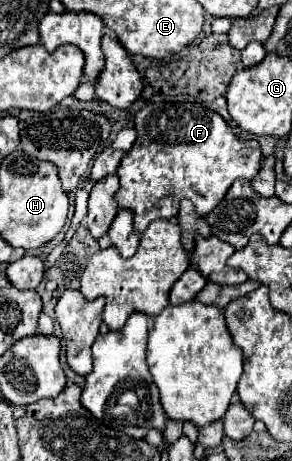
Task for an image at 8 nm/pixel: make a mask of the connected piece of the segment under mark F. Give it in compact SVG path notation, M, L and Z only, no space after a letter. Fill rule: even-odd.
M197 102L147 104L135 114L135 130L137 140L117 170L121 188L115 200L119 208L133 212L137 232L153 220L177 216L183 198L189 198L197 214L205 216L237 178L251 180L261 168L259 142L239 138L223 116Z

